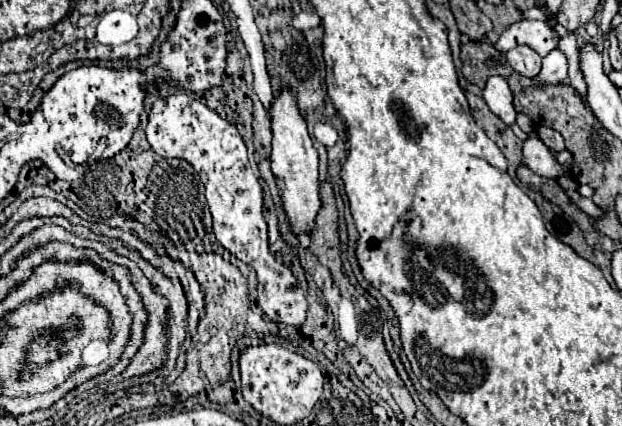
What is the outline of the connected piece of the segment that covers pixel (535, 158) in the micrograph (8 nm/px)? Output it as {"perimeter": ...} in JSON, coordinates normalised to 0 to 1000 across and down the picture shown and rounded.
{"perimeter":[[[855,315],[842,333],[842,390],[849,390],[859,408],[875,413],[875,418],[897,418],[897,413],[910,408],[897,390],[897,380],[891,376],[891,366],[878,347],[878,338],[862,315]]]}

